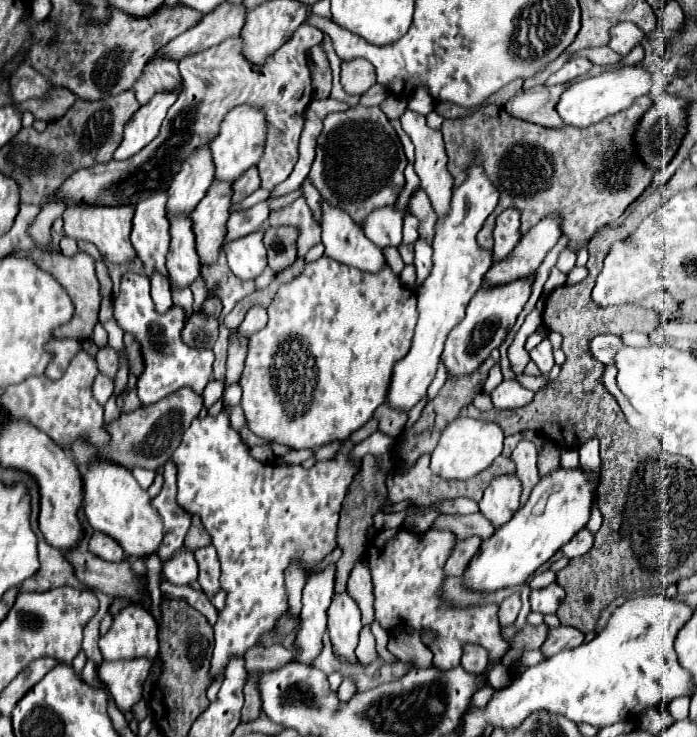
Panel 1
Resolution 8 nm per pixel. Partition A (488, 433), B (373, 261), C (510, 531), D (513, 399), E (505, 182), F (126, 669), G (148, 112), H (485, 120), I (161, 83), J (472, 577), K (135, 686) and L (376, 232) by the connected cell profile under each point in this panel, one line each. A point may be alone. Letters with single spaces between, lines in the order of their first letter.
A
B
C J
D
E H
F K
G
I
L

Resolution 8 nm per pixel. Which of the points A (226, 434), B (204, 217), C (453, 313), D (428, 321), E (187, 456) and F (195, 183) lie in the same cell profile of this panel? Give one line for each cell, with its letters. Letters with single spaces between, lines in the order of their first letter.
A E
B
C D
F

